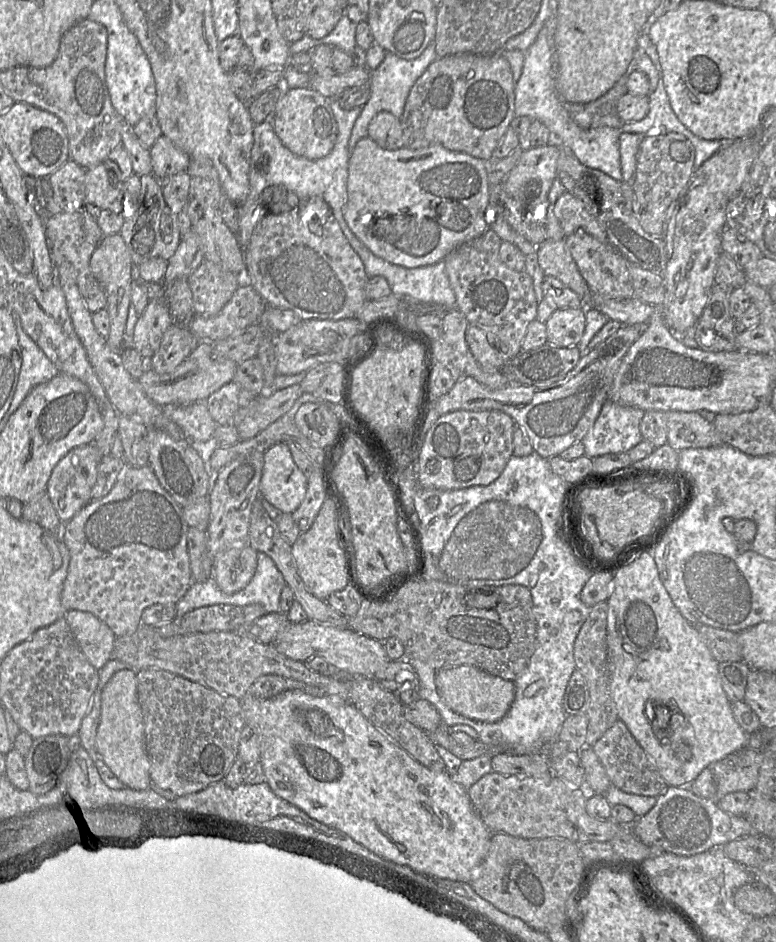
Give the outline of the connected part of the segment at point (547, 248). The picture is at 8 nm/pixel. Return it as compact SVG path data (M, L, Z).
M548 240L536 246L538 264L544 275L561 281L578 294L584 309L592 308L592 291L582 277L565 240Z

